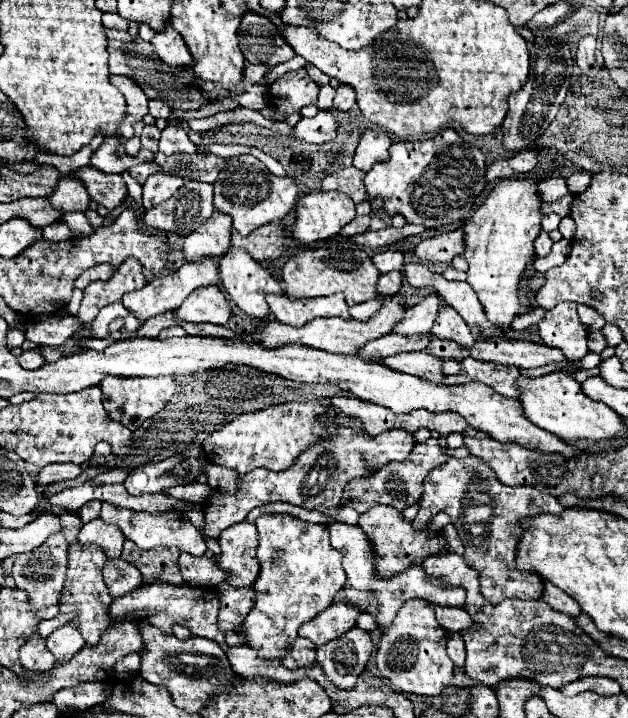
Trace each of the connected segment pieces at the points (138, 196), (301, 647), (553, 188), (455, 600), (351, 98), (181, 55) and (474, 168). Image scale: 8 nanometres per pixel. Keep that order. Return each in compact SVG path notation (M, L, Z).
M128 171L123 172L121 177L126 183L128 194L134 199L134 204L139 207L137 208L137 213L143 213L145 209L142 203L142 186L130 176Z
M297 638L291 646L291 650L287 652L287 656L281 660L281 664L289 670L297 670L297 668L311 668L317 662L315 658L315 646L309 640Z
M557 176L557 178L545 178L545 182L539 184L539 192L541 192L541 196L543 196L545 202L561 200L563 196L569 194L567 178L563 178L563 176Z
M333 522L329 524L329 534L331 546L343 554L343 568L347 574L347 582L343 586L345 600L361 612L373 614L377 618L377 630L389 628L403 602L413 596L421 596L437 606L465 608L465 588L445 588L445 584L441 584L437 576L429 576L421 564L415 564L413 568L407 568L407 572L399 572L389 580L381 580L377 574L373 574L373 560L377 560L377 556L373 556L373 544L369 544L369 538L365 536L365 532L361 532L357 524L351 526L345 522Z
M341 84L341 86L337 88L333 106L335 106L337 110L341 110L341 112L347 112L347 110L351 110L355 104L357 104L357 92L355 92L351 86Z
M165 28L163 32L157 32L151 40L151 44L155 46L157 56L173 68L181 68L181 66L191 66L193 64L193 56L189 56L189 50L185 48L185 42L181 40L181 34L173 28Z
M453 128L441 130L427 140L391 144L393 140L387 132L365 130L353 156L353 166L367 172L365 188L369 198L381 198L383 210L389 216L401 214L411 224L441 228L447 224L457 224L473 212L475 200L487 184L485 156L479 148L463 142L463 138Z

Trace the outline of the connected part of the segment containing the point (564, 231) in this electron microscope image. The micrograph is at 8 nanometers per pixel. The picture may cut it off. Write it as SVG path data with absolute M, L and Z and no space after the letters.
M566 216L561 219L558 230L564 239L571 241L576 232L575 222L570 218L570 216Z

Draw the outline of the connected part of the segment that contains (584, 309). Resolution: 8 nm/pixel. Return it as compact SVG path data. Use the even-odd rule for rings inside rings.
M579 304L579 320L585 324L585 328L587 328L589 332L603 328L605 322L607 322L595 308L585 306L585 304Z

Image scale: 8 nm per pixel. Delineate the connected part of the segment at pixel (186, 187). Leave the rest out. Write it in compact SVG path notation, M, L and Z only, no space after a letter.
M205 182L183 184L167 202L149 208L143 216L147 230L165 230L189 236L213 212L213 186Z

